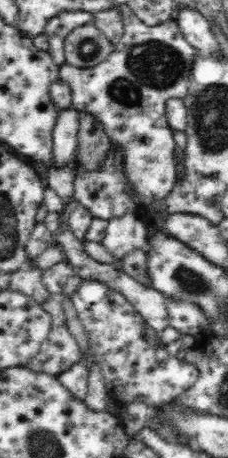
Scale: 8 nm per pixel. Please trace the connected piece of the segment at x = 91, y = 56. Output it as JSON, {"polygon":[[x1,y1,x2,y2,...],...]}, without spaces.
{"polygon":[[93,23,77,26,64,40,67,64,76,68,94,68,113,52,114,44]]}

